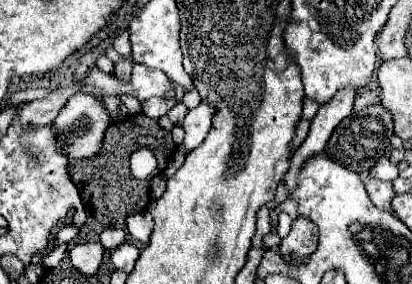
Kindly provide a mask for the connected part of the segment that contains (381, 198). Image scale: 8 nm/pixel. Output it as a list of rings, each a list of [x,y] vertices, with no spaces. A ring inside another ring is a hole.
[[[365,176],[363,182],[365,182],[365,188],[367,188],[373,204],[377,204],[377,208],[381,208],[381,210],[393,212],[393,206],[391,206],[391,200],[395,196],[393,184],[391,182],[383,182],[379,178],[373,178],[373,176]]]

